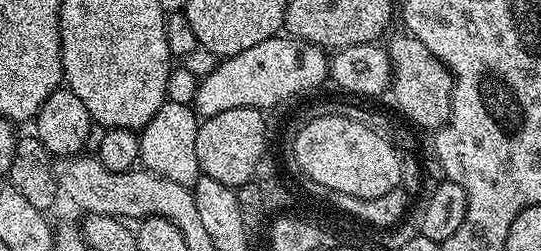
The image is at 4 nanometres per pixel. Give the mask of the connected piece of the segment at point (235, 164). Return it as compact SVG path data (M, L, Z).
M258 107L226 109L226 113L207 116L198 129L198 165L203 174L222 181L222 185L238 189L257 178L256 166L268 147L265 112Z

